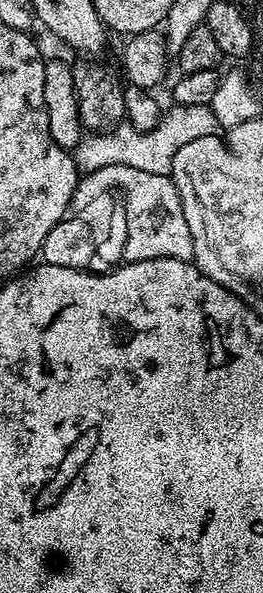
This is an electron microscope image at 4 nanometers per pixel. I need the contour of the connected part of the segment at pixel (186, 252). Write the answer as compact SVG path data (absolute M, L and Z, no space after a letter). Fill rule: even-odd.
M106 165L97 171L89 171L76 184L80 199L88 191L104 191L104 187L124 187L128 191L128 219L132 219L130 233L124 238L124 263L154 261L155 259L192 259L194 237L190 237L190 225L186 225L186 213L182 213L182 197L169 176L144 173L130 165Z

